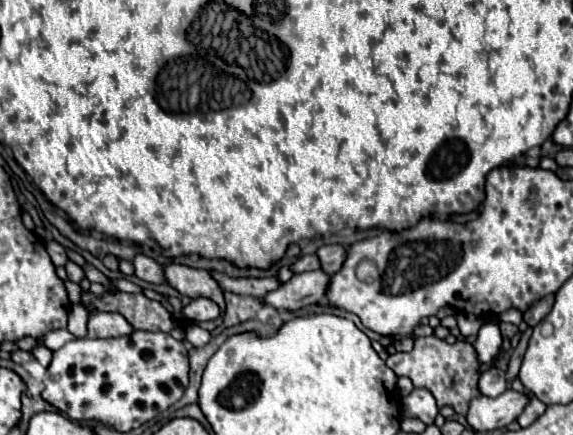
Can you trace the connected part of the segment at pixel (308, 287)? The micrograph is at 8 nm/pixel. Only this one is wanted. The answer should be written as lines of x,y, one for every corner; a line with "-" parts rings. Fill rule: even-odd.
319,271
295,273
287,283
281,283
277,289
269,291
263,297
263,303
275,309
297,311
305,305
321,303
325,295
325,283
329,283
329,275

